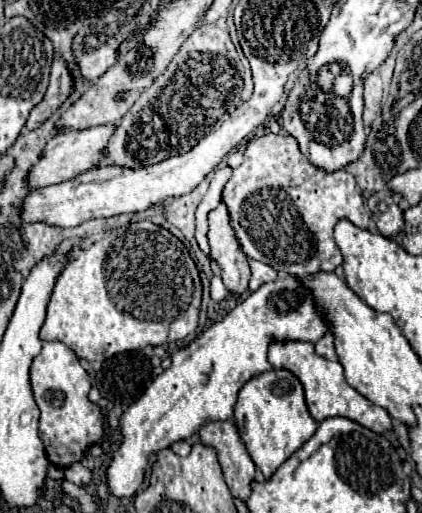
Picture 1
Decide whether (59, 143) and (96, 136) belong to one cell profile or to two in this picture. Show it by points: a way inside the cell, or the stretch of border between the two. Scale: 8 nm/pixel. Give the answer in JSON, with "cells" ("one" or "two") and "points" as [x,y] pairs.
{"cells":"one","points":[[76,148]]}

